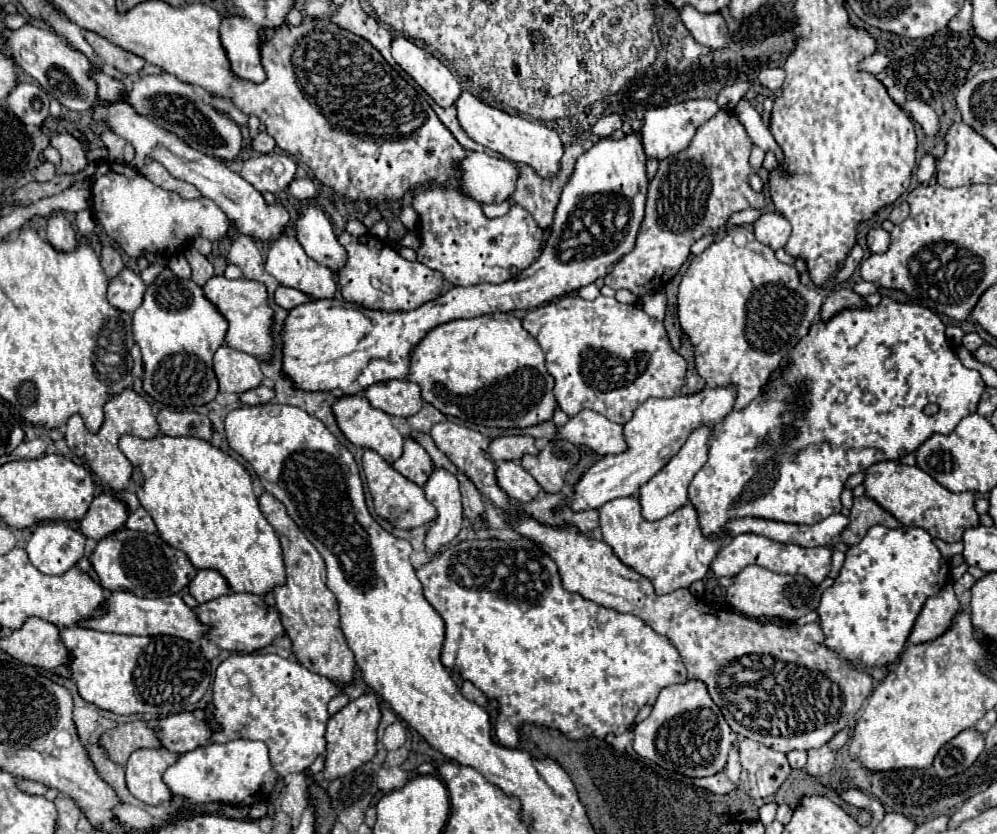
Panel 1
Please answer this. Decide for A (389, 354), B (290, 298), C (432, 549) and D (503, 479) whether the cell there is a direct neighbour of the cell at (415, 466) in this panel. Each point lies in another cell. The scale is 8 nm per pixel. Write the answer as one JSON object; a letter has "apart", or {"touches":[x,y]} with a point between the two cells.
{"A":"apart","B":"apart","C":{"touches":[428,477]},"D":"apart"}

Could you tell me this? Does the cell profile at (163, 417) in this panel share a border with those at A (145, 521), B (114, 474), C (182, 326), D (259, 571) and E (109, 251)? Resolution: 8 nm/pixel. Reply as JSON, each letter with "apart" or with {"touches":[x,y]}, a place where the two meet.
{"A":"apart","B":{"touches":[158,424]},"C":{"touches":[182,409]},"D":{"touches":[185,435]},"E":"apart"}

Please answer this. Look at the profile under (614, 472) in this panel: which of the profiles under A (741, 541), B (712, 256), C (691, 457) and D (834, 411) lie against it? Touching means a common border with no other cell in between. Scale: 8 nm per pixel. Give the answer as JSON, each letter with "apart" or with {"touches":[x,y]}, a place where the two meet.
{"A":"apart","B":{"touches":[724,386]},"C":{"touches":[675,454]},"D":{"touches":[722,419]}}

